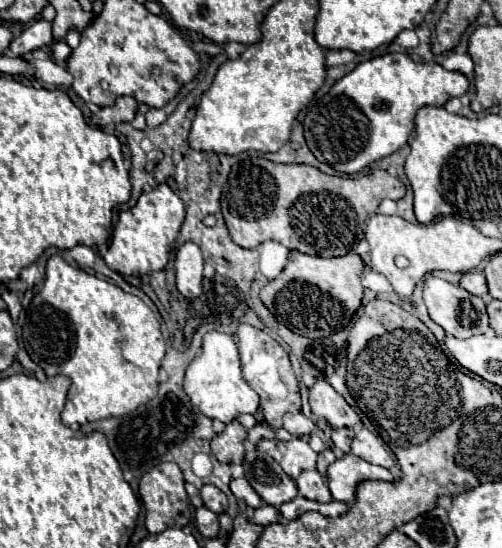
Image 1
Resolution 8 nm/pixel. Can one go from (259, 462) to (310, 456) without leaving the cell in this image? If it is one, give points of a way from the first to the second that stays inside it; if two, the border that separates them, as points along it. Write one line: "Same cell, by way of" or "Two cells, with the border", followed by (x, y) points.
Two cells, with the border (256, 446), (258, 451), (270, 455), (282, 467), (284, 473), (287, 473), (295, 480)

